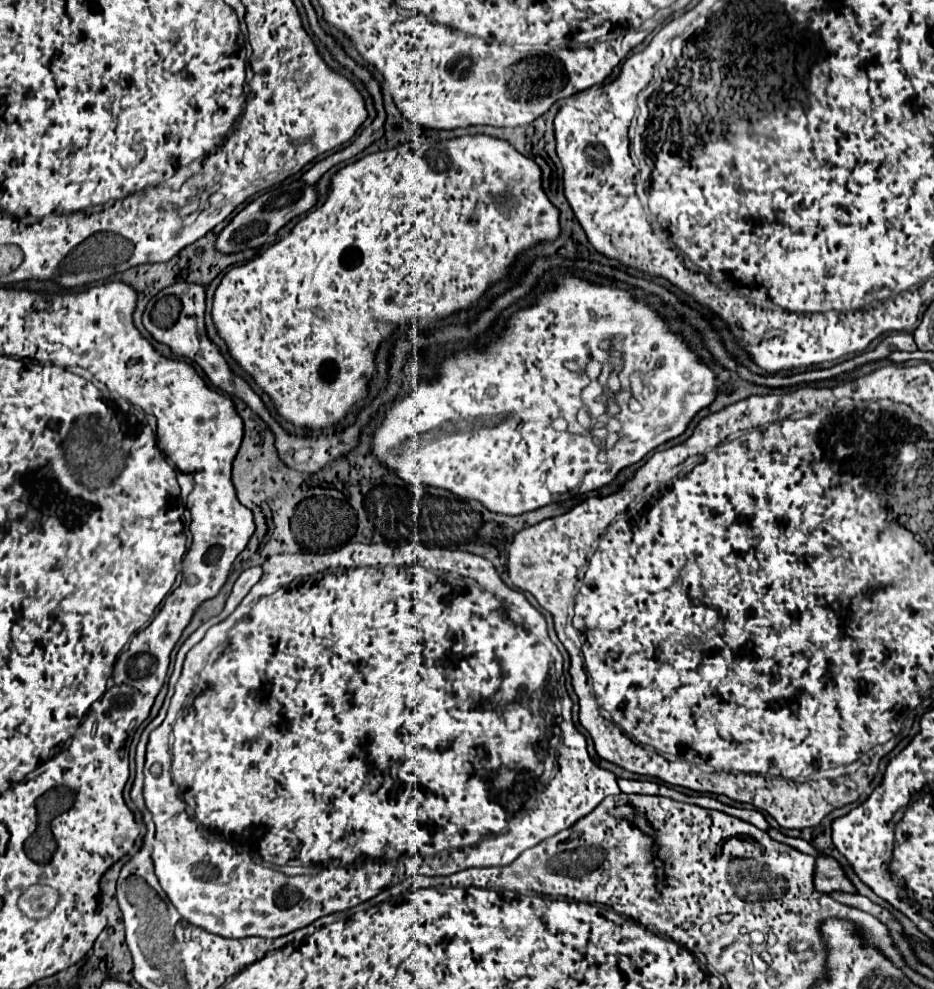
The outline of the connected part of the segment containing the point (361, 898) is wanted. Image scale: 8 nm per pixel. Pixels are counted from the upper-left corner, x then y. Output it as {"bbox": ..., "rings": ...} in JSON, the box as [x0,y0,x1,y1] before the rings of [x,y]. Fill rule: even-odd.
{"bbox":[143,543,620,939],"rings":[[[346,543],[342,549],[332,551],[332,553],[324,553],[324,555],[320,555],[320,553],[300,553],[300,555],[280,553],[280,555],[272,555],[272,557],[268,557],[264,561],[262,569],[264,569],[264,573],[262,573],[260,581],[242,599],[242,603],[234,609],[234,613],[228,619],[224,619],[224,621],[208,629],[204,639],[188,651],[188,655],[184,659],[182,675],[178,679],[172,703],[170,703],[170,709],[168,709],[168,717],[162,721],[160,727],[156,727],[150,733],[148,747],[146,747],[143,769],[143,797],[144,801],[146,801],[146,807],[152,813],[152,819],[156,823],[156,845],[152,849],[154,873],[158,877],[158,881],[160,881],[160,887],[164,889],[164,893],[168,895],[168,899],[176,907],[176,911],[182,915],[182,919],[186,919],[192,925],[198,925],[198,927],[214,933],[214,935],[222,935],[222,937],[236,937],[236,939],[240,939],[240,937],[256,935],[256,937],[276,939],[276,937],[288,935],[288,933],[292,933],[296,929],[302,929],[302,927],[310,925],[312,921],[316,921],[322,915],[344,911],[344,909],[350,909],[354,905],[360,905],[360,903],[372,899],[374,895],[378,895],[382,889],[390,887],[392,883],[396,885],[396,883],[408,879],[410,875],[418,875],[418,873],[422,873],[422,875],[452,875],[452,873],[458,873],[458,871],[468,869],[468,867],[510,865],[522,851],[526,851],[526,849],[538,845],[540,841],[544,841],[544,839],[548,839],[548,837],[572,827],[578,819],[582,819],[584,815],[594,811],[602,803],[604,797],[620,795],[620,787],[616,783],[616,775],[606,771],[606,769],[602,769],[602,767],[598,767],[590,759],[590,755],[586,751],[584,735],[580,735],[576,731],[572,721],[564,720],[560,724],[560,721],[562,721],[562,705],[560,705],[560,695],[556,691],[556,685],[565,684],[565,681],[558,681],[556,673],[560,671],[562,655],[560,655],[558,647],[550,641],[545,617],[542,617],[542,613],[538,613],[528,603],[528,599],[520,591],[514,591],[514,589],[506,587],[504,581],[498,577],[494,565],[490,561],[486,561],[484,557],[472,555],[472,553],[457,547],[454,547],[454,549],[448,549],[448,547],[426,547],[426,545],[419,543],[416,543],[414,551],[412,551],[412,545]],[[278,863],[280,865],[302,865],[310,873],[306,873],[306,875],[290,875],[288,877],[282,871],[278,871],[278,867],[276,867]]]}

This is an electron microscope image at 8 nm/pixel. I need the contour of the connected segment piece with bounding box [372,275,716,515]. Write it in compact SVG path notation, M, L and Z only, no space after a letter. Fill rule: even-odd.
M562 275L556 281L558 287L546 291L534 307L522 309L511 316L504 335L494 343L488 343L484 353L466 351L456 357L448 357L440 365L440 377L434 383L424 383L420 365L412 367L410 375L414 391L390 407L384 423L374 433L372 451L382 465L388 465L398 477L412 485L442 487L460 499L478 499L490 511L520 515L608 485L620 469L638 463L664 441L682 435L690 419L714 401L714 373L700 363L690 347L676 333L672 333L664 325L664 319L656 311L648 309L644 301L634 301L624 289L590 285L574 275ZM610 333L622 335L622 389L614 395L614 401L620 407L620 413L616 415L620 421L620 439L612 449L608 449L606 461L600 463L592 433L576 421L576 413L582 409L578 395L584 385L588 385L588 377L580 377L580 373L570 371L566 363L604 363L606 351L600 349L600 343L610 339ZM632 375L638 375L644 383L644 389L638 395L642 405L642 411L638 413L628 409L628 401L632 397ZM558 417L566 421L564 431L558 431L552 425Z

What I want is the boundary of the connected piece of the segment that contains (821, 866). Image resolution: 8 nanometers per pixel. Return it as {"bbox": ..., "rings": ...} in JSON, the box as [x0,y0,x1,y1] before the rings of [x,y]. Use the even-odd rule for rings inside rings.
{"bbox":[814,855,856,893],"rings":[[[826,855],[816,857],[816,877],[814,877],[814,885],[822,893],[830,893],[830,891],[856,893],[856,889],[846,879],[846,875],[844,875],[842,867],[838,865],[838,861],[832,859],[832,857],[826,857]]]}

